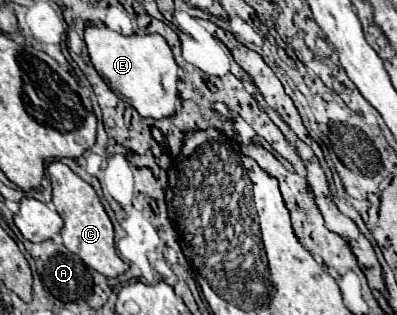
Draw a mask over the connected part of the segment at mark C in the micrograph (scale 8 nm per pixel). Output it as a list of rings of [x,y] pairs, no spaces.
[[[53,161],[47,167],[49,177],[51,177],[51,185],[53,185],[53,205],[57,209],[57,213],[61,215],[61,219],[65,221],[63,229],[61,229],[61,237],[63,237],[63,245],[79,255],[83,259],[85,265],[93,267],[95,271],[99,271],[105,277],[117,277],[119,273],[127,271],[129,265],[123,263],[115,251],[115,243],[113,243],[113,223],[107,217],[95,189],[85,183],[79,175],[75,175],[67,165]]]

